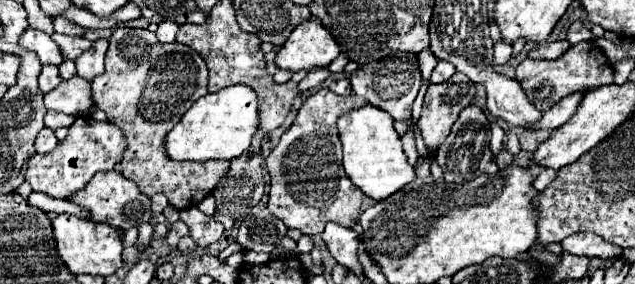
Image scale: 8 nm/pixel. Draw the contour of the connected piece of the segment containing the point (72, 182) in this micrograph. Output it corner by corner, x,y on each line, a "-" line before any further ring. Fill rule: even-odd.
77,117
77,121
69,127
67,137
59,141
59,145
51,153
45,155
37,153
35,157
29,159
25,181
31,183
33,191
69,199
73,197
73,193
81,191
81,187
85,187
85,183
89,183
89,179
97,171
113,169
123,159
125,147
127,147
125,135
117,125
109,121
95,121
91,117
-
83,121
91,121
91,127

